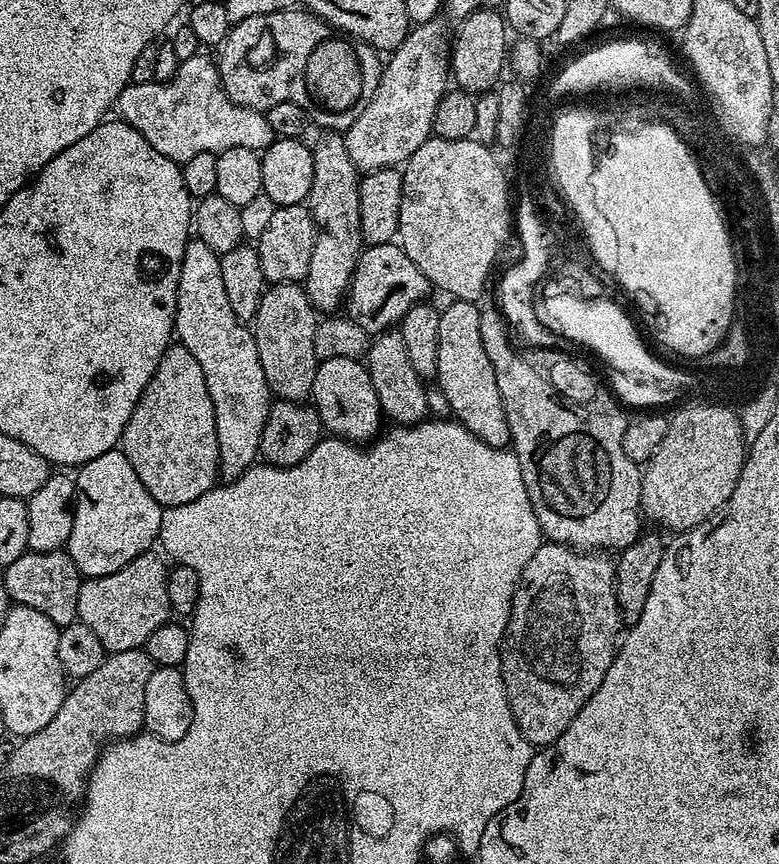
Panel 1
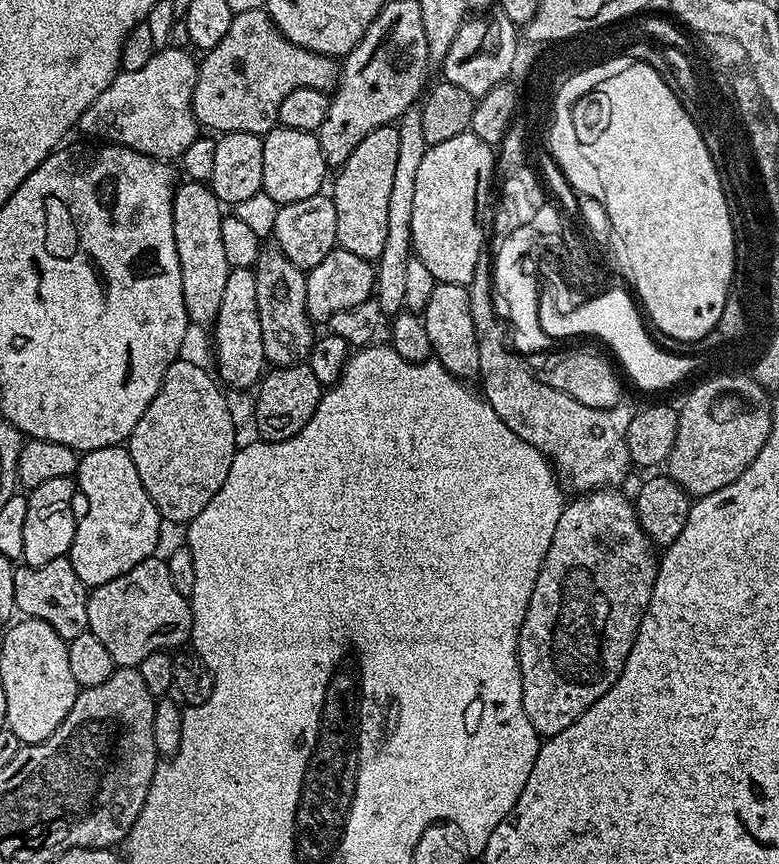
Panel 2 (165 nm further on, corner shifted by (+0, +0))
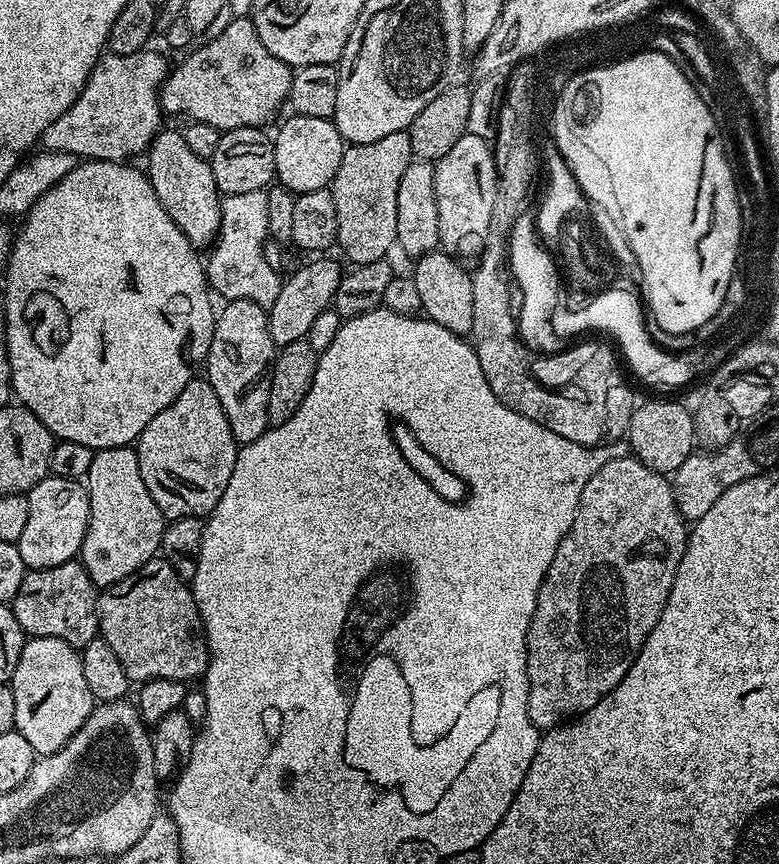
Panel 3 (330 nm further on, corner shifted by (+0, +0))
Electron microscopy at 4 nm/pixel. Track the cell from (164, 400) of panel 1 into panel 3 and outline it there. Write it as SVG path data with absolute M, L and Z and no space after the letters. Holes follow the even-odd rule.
M193 378L182 394L178 394L178 398L162 410L162 414L154 414L134 447L138 466L142 470L142 482L146 482L150 498L154 498L158 510L168 520L180 520L183 516L207 517L214 506L218 506L218 498L222 498L222 490L226 490L226 482L230 482L230 474L234 474L238 451L237 442L230 434L230 422L226 422L226 414L222 410L222 402L218 402L218 394L214 394L207 378Z

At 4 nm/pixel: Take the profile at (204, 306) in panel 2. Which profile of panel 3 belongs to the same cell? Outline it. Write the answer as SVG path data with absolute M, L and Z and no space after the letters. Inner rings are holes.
M179 131L157 132L152 143L146 149L148 180L154 186L158 202L170 214L174 226L198 250L204 250L215 241L220 229L220 202L222 193L216 189L212 165L207 160L198 158L186 146Z

